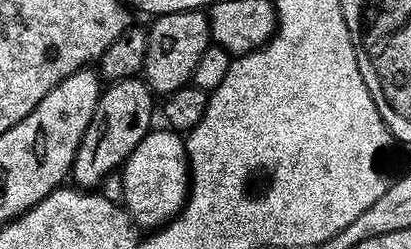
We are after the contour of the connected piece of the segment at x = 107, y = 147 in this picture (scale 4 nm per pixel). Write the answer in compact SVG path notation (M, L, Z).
M142 78L116 79L108 82L100 90L93 121L89 121L85 129L85 137L81 137L81 145L77 149L71 166L70 182L80 189L95 189L102 184L104 179L114 176L127 162L137 144L146 137L148 131L152 130L151 118L154 117L155 111L157 115L157 103L155 107L155 102L157 102L156 96Z

